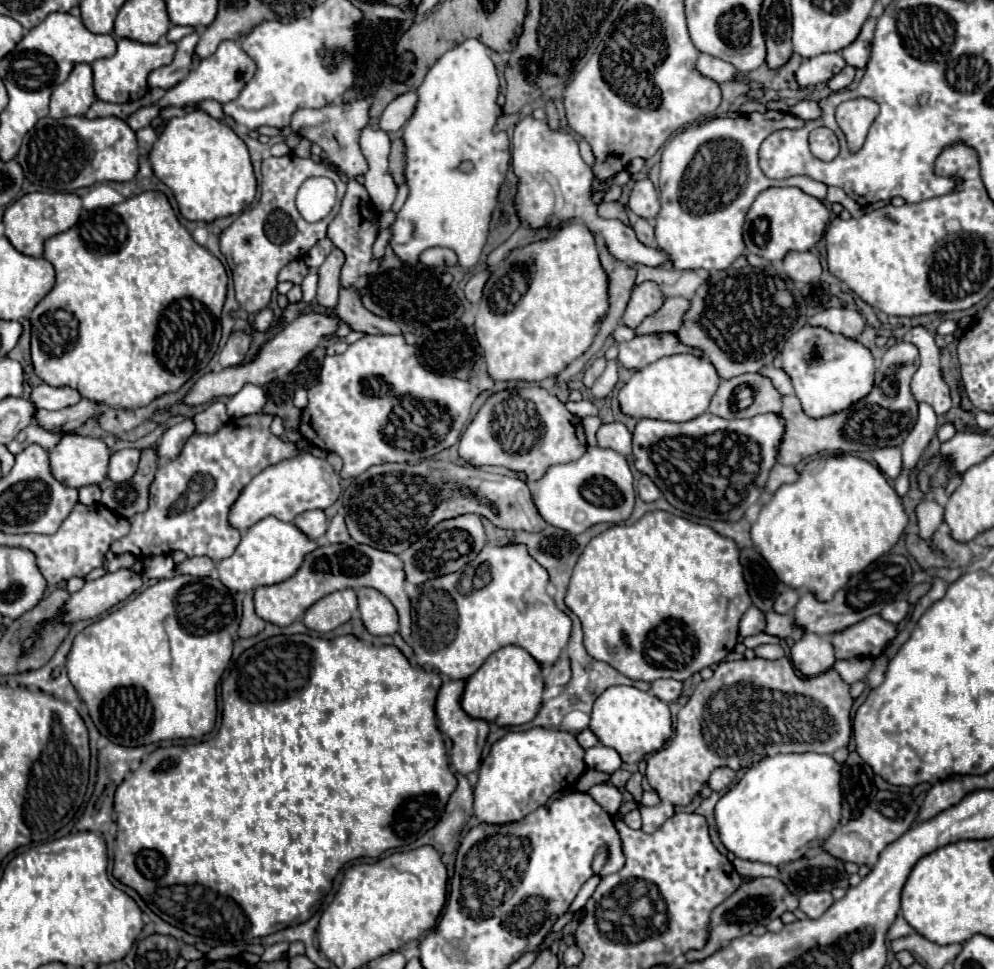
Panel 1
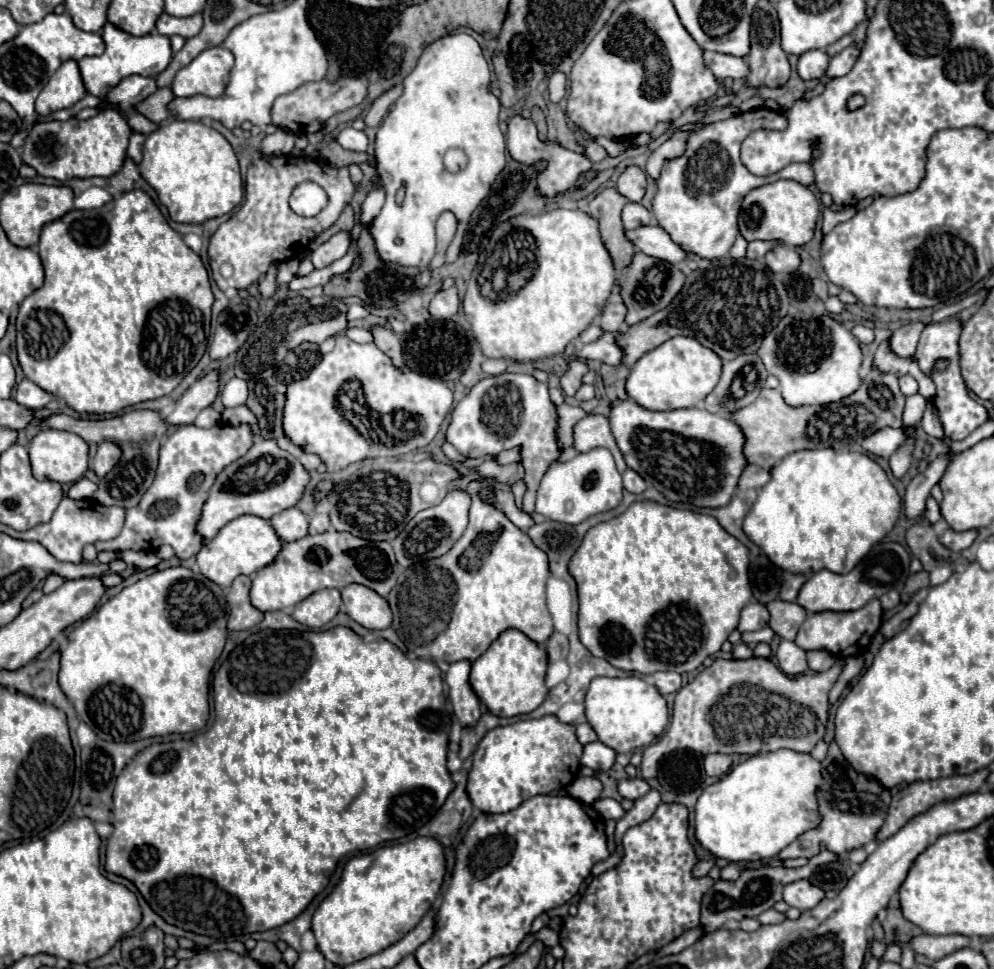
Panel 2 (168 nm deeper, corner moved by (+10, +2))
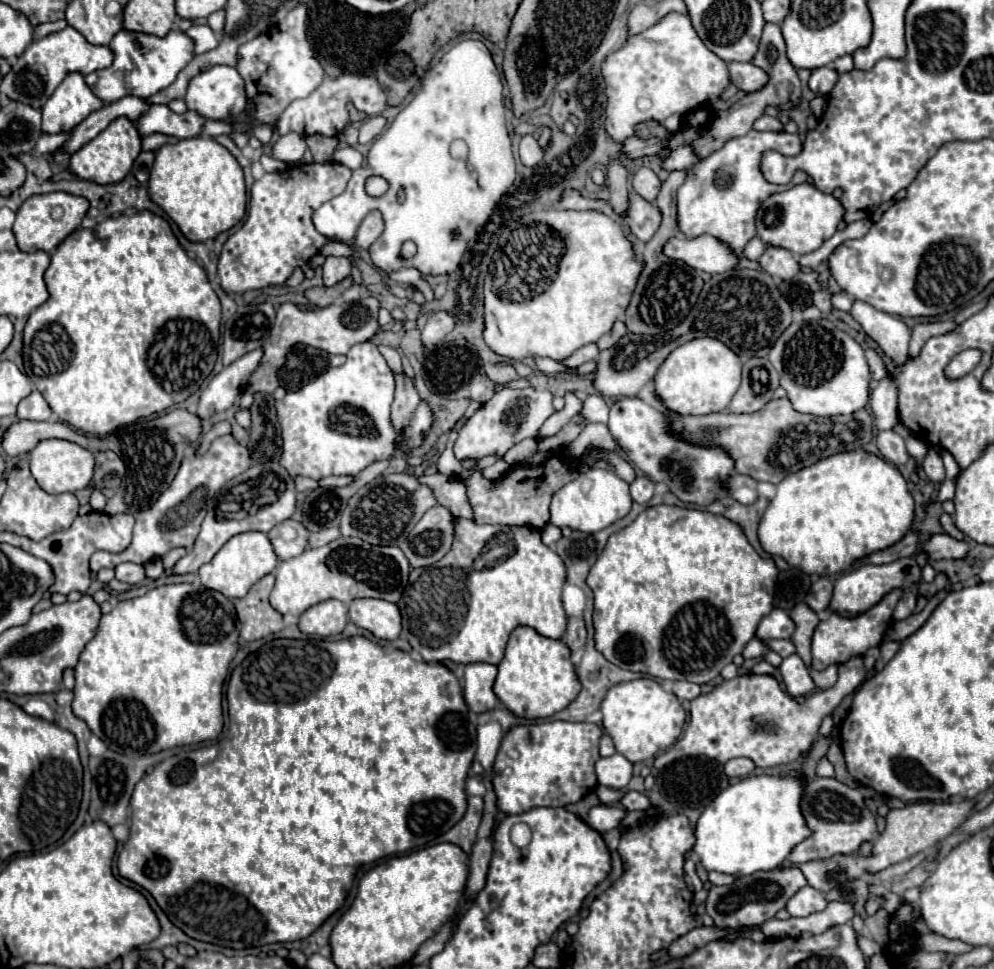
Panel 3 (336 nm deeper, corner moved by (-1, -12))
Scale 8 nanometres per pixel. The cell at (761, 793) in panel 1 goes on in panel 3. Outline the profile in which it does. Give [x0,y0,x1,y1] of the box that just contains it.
[693,776,811,876]

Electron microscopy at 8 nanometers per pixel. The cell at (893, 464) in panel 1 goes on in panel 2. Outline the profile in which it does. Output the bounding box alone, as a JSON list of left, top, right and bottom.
[862,428,904,458]

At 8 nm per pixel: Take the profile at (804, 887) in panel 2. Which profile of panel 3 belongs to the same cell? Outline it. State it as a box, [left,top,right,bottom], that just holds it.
[785,886,827,918]

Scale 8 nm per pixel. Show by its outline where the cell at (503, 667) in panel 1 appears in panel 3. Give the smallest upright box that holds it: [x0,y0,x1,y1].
[495,626,581,718]

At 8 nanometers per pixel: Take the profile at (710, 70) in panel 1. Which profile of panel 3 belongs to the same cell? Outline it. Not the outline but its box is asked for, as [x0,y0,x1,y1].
[729,62,767,92]

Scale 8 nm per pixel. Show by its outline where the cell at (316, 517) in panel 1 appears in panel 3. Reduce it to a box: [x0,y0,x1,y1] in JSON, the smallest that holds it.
[267,520,307,560]

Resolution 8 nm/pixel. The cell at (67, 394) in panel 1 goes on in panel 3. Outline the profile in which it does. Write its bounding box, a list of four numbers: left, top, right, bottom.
[17,390,51,420]

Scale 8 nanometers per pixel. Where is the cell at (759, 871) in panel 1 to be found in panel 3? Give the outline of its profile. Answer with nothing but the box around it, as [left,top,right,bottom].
[787,778,877,864]

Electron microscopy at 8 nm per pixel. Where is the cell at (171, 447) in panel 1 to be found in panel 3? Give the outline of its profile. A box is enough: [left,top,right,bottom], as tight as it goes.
[197,348,263,420]

